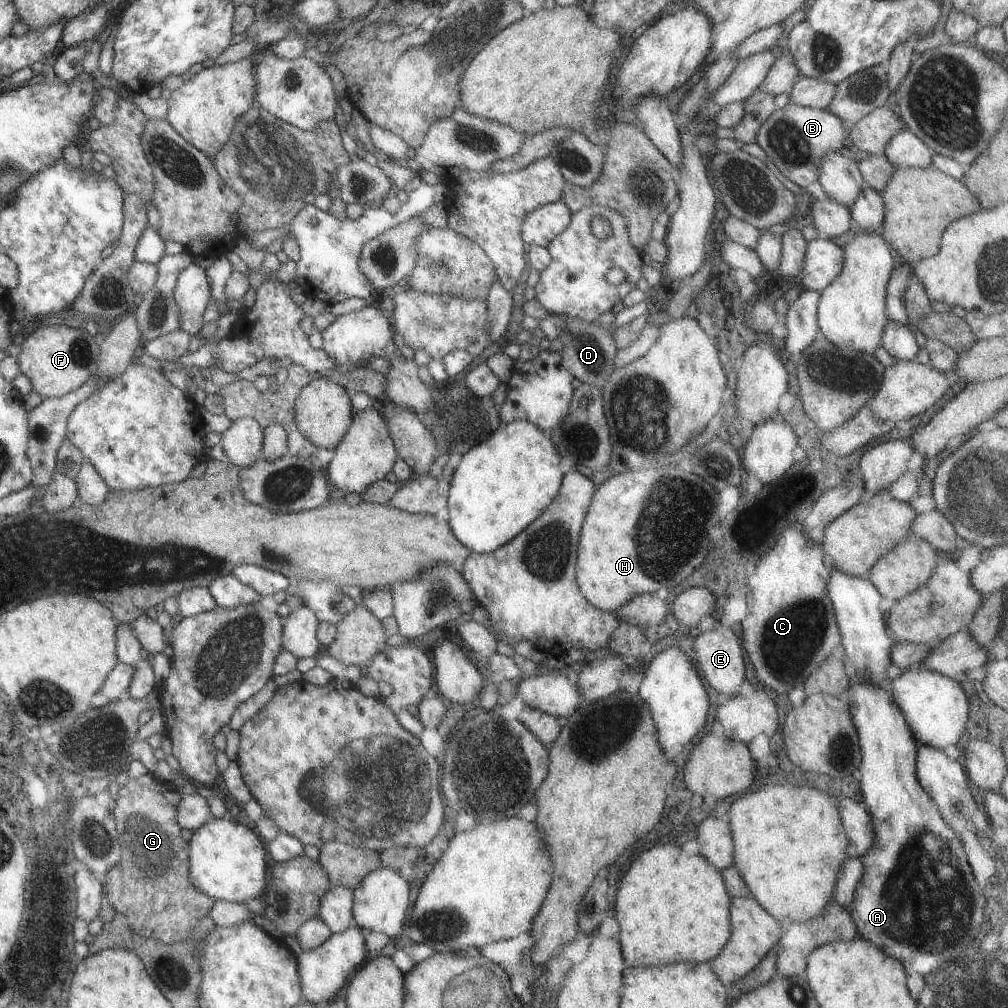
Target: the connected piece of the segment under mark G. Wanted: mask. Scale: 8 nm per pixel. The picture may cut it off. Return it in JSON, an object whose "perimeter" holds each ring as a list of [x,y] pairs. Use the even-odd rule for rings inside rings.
{"perimeter":[[[149,772],[137,777],[136,779],[128,779],[128,781],[123,786],[119,787],[117,798],[115,798],[115,806],[113,806],[112,809],[112,817],[114,820],[117,840],[120,844],[123,858],[121,858],[120,861],[106,874],[106,882],[102,885],[104,904],[109,904],[109,906],[111,906],[111,908],[113,908],[116,913],[121,913],[126,918],[127,924],[135,934],[138,934],[142,937],[149,937],[167,944],[178,943],[180,939],[184,939],[185,937],[187,937],[192,929],[196,926],[197,922],[199,922],[199,920],[206,916],[208,910],[216,901],[214,898],[211,898],[206,894],[199,892],[188,879],[188,842],[183,841],[183,838],[180,835],[181,827],[177,824],[177,822],[175,822],[176,806],[182,798],[183,796],[179,794],[178,790],[174,786],[166,782],[157,780]]]}

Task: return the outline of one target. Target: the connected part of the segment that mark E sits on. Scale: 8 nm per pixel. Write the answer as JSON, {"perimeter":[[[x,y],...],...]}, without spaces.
{"perimeter":[[[717,620],[715,630],[700,631],[699,636],[693,640],[693,656],[697,662],[697,668],[705,682],[723,696],[733,696],[739,694],[739,686],[745,680],[743,668],[743,656],[741,655],[741,646],[739,638],[729,628],[721,627]]]}

